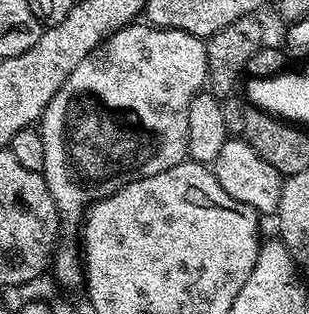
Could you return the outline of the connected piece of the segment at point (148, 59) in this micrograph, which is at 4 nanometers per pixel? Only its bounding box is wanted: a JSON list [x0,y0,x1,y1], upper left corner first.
[40,24,208,227]

